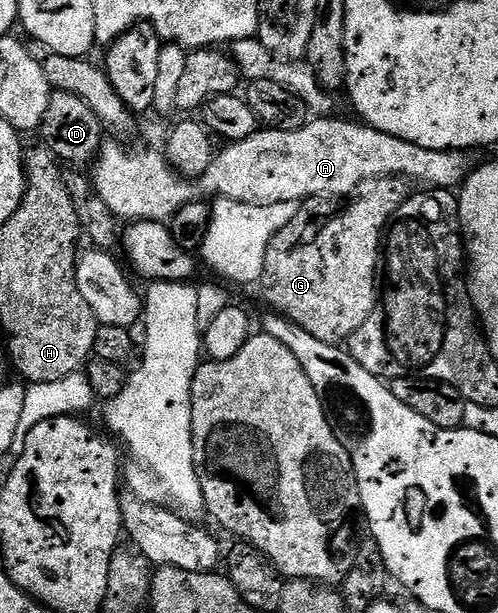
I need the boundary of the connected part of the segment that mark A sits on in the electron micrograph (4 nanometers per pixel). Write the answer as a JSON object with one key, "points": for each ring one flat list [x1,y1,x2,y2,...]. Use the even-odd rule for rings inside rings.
{"points":[[313,118,299,130,265,128,243,141,230,143,223,147,225,149,222,152,220,149,214,155,211,166,199,178,200,195,234,200,251,206,275,206,279,202,297,204,314,198,345,198,359,187,362,180,384,176,399,176,409,182,418,180,421,184,430,184,428,187,433,190,453,190,465,183,471,171,469,160,465,157,468,155,464,151,427,150,403,138,395,138,377,128,370,128,364,122,352,124,349,120,337,119]]}

